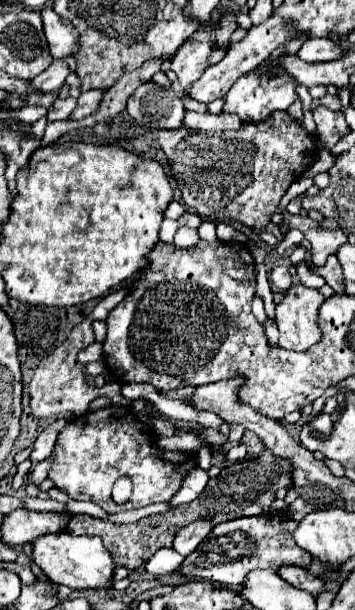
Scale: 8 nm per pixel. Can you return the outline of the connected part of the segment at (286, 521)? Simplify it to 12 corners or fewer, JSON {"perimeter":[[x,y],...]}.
{"perimeter":[[284,514],[214,526],[182,562],[188,578],[244,584],[248,572],[310,566]]}

